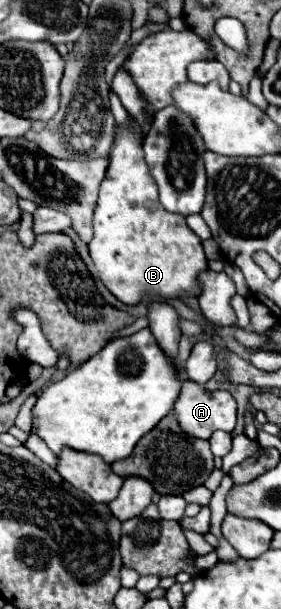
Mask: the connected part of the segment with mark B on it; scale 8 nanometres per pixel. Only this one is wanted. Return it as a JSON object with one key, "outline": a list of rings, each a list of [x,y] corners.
{"outline":[[[130,116],[130,128],[118,126],[116,128],[116,140],[110,150],[110,166],[106,172],[106,178],[100,186],[100,198],[94,212],[94,236],[88,244],[90,258],[96,266],[96,278],[102,280],[102,284],[126,306],[136,306],[142,302],[144,296],[154,296],[156,300],[176,300],[184,296],[200,296],[200,282],[198,274],[208,270],[208,260],[204,256],[202,240],[188,228],[186,218],[180,214],[166,212],[164,206],[160,206],[156,182],[152,182],[152,176],[148,174],[148,166],[144,166],[144,154],[140,150],[142,146],[142,128],[138,122]]]}

